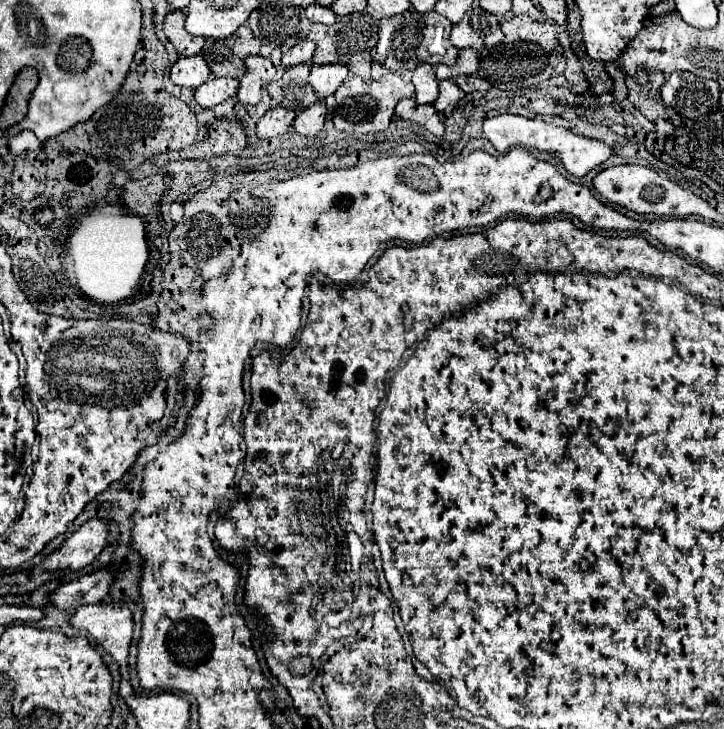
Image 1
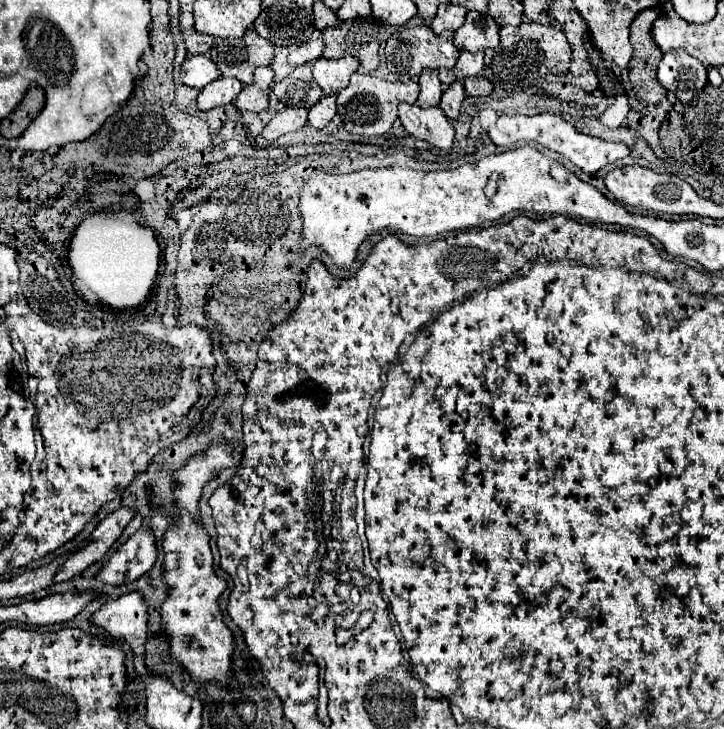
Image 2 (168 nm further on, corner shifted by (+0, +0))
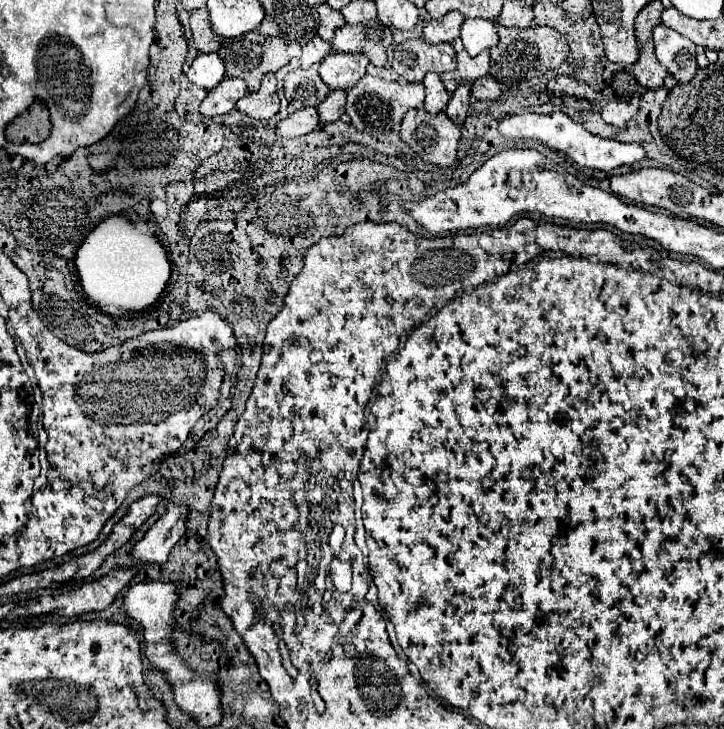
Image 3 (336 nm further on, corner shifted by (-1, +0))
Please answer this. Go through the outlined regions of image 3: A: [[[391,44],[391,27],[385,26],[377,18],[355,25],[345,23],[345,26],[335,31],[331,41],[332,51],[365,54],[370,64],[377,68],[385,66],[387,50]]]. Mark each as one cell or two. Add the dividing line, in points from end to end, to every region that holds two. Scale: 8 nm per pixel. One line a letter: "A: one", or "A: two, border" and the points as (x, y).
A: one

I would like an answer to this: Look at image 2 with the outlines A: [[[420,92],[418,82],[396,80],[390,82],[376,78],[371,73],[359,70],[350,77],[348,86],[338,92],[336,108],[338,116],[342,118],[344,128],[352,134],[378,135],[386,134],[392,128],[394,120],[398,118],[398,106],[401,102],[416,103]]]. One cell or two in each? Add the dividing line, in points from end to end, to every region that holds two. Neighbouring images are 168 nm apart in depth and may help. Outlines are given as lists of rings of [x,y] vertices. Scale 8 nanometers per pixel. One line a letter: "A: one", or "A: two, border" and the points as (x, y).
A: one

